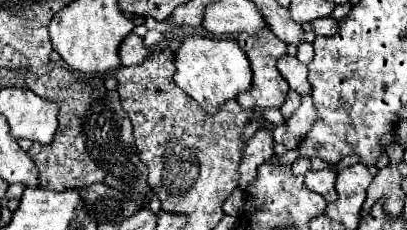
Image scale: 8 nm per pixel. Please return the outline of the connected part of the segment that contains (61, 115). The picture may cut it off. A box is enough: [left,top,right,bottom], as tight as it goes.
[26,67,152,207]

